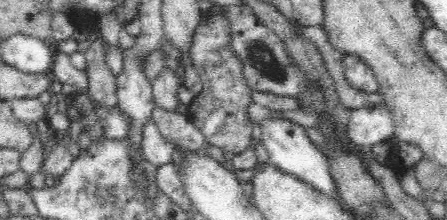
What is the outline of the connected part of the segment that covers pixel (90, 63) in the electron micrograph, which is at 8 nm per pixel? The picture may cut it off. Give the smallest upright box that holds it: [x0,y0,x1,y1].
[84,36,118,111]

